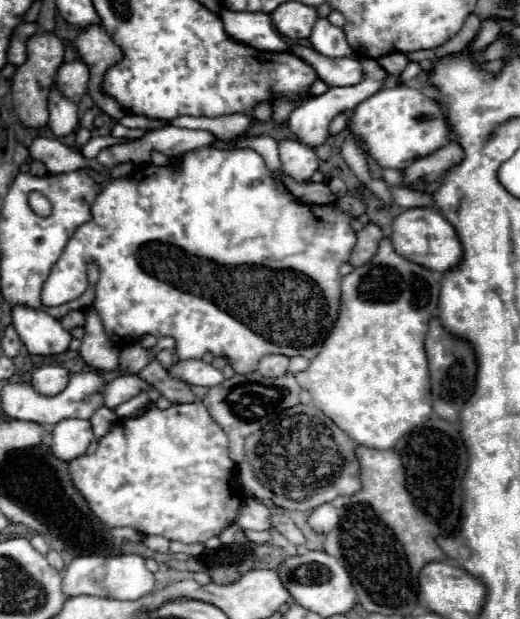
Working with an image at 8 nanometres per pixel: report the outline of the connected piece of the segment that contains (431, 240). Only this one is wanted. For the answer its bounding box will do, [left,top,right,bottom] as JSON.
[392,207,462,273]

